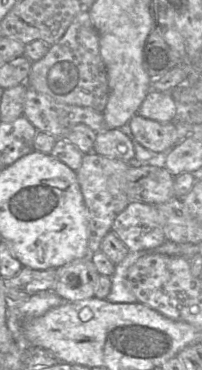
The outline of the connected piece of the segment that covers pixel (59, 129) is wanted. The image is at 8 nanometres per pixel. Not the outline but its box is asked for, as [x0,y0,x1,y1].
[23,89,107,138]

